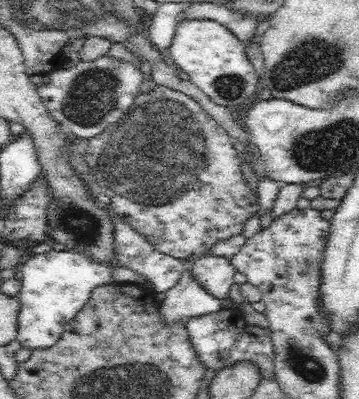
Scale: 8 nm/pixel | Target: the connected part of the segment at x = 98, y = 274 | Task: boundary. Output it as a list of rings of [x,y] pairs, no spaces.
[[[50,250],[34,254],[19,267],[23,278],[20,279],[19,302],[21,309],[17,315],[16,340],[27,349],[47,349],[55,345],[69,323],[83,309],[91,291],[99,285],[114,283],[113,266],[101,264],[97,260],[73,250]]]

